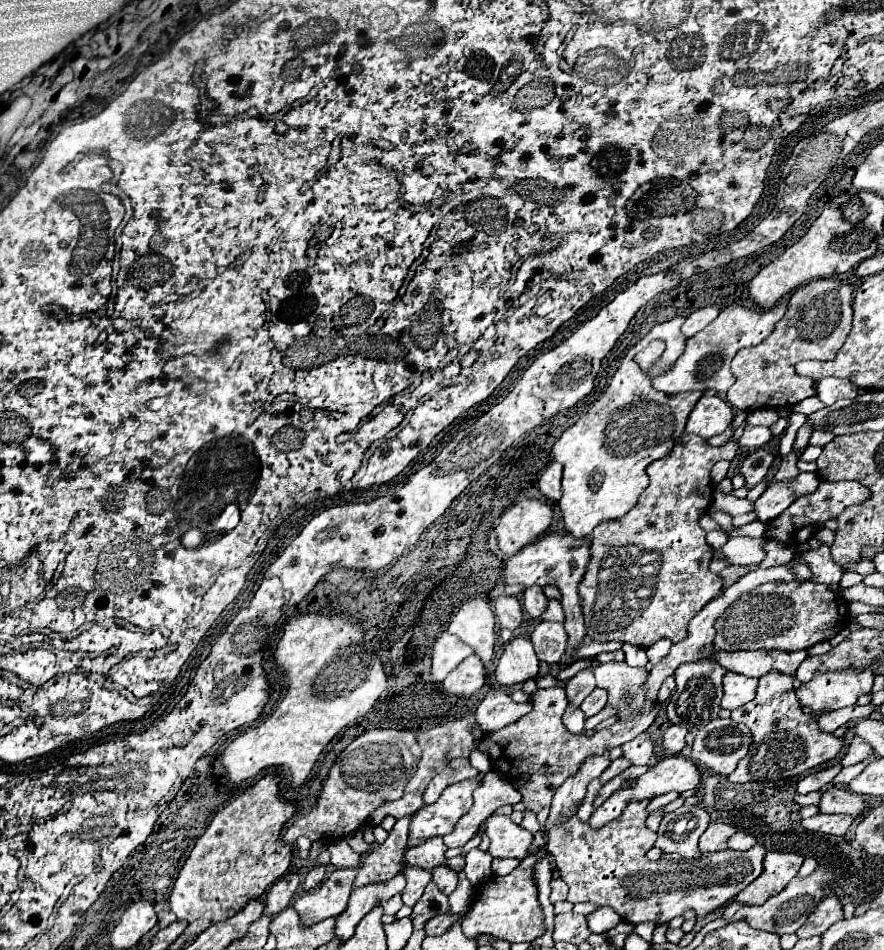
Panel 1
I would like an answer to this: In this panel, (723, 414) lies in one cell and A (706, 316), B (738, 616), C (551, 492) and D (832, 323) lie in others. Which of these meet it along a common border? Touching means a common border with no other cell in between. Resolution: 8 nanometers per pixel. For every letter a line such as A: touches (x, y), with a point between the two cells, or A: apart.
A: apart
B: apart
C: apart
D: touches (728, 402)

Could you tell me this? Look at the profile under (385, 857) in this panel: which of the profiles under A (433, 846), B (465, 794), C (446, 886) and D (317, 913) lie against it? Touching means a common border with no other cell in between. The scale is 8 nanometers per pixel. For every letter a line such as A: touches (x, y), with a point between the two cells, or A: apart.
A: touches (405, 857)
B: touches (408, 831)
C: apart
D: touches (355, 878)

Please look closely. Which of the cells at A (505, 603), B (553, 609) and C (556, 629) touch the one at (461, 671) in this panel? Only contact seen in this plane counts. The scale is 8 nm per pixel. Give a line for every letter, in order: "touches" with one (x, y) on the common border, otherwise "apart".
A: apart
B: apart
C: apart

